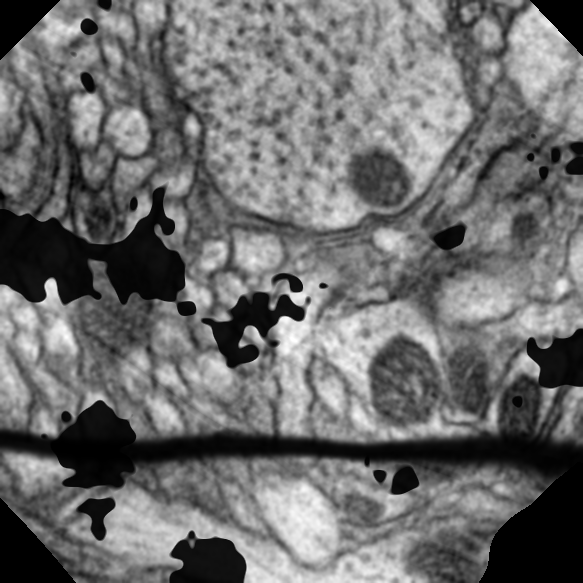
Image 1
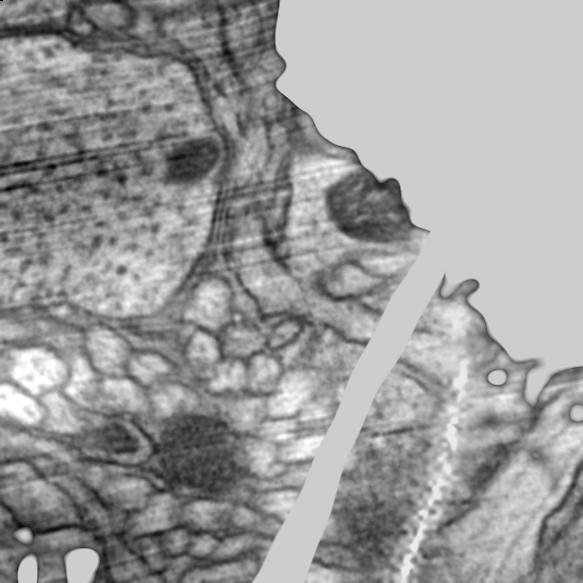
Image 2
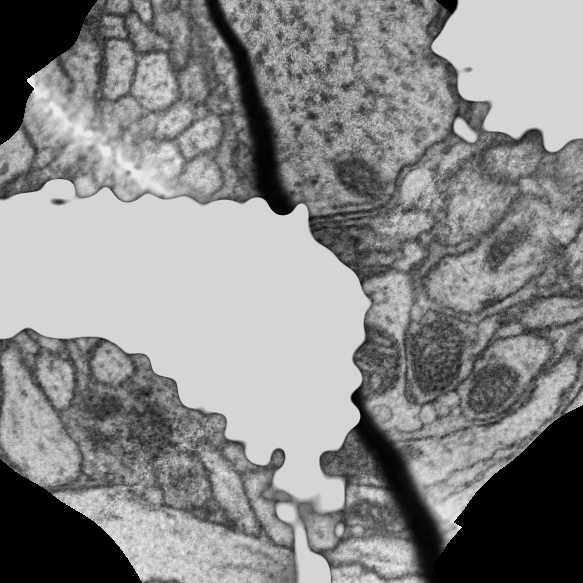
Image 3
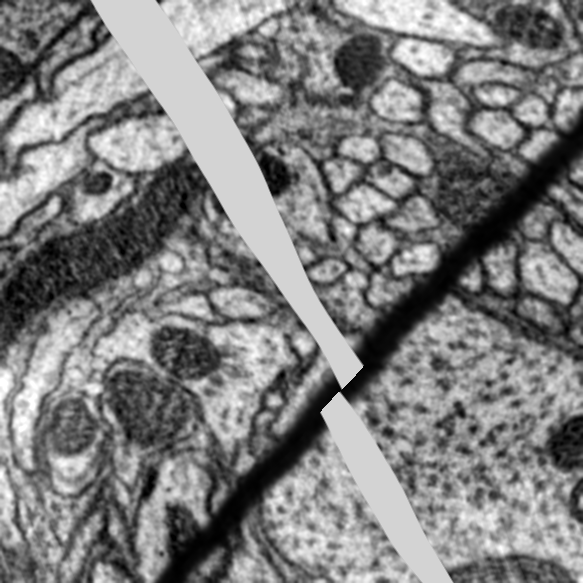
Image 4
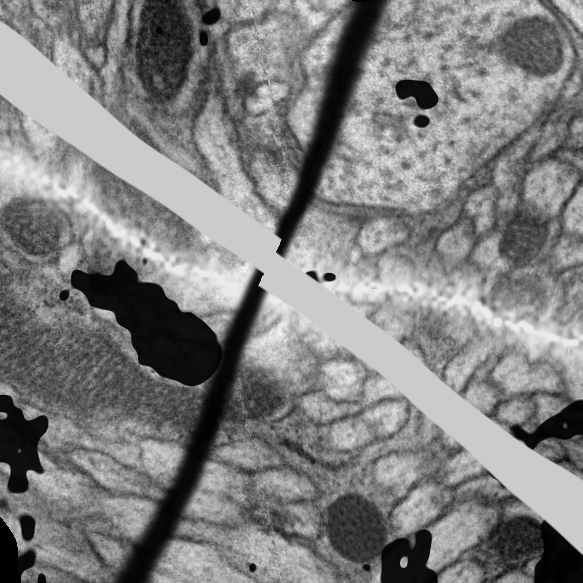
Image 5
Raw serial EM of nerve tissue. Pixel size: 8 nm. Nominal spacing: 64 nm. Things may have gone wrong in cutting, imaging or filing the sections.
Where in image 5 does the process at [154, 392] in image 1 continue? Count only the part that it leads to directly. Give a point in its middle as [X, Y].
[350, 435]

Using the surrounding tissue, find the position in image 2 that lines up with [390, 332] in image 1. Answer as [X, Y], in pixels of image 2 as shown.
[320, 200]

